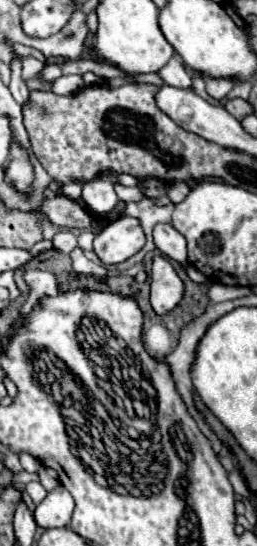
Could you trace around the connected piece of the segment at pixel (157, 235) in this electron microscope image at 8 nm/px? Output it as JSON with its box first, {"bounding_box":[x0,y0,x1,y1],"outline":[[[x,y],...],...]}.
{"bounding_box":[152,223,186,263],"outline":[[[162,223],[154,225],[152,237],[154,237],[156,249],[162,255],[178,263],[186,263],[186,239],[172,225],[162,225]]]}

